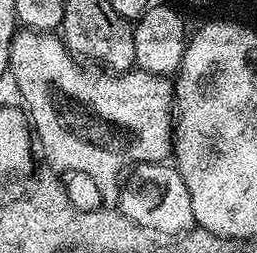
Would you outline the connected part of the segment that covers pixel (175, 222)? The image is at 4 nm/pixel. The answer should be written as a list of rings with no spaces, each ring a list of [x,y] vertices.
[[[152,161],[136,166],[132,170],[129,182],[121,193],[119,210],[123,216],[143,227],[169,233],[187,232],[194,228],[195,222],[191,211],[191,193],[183,183],[183,175],[172,164]]]

